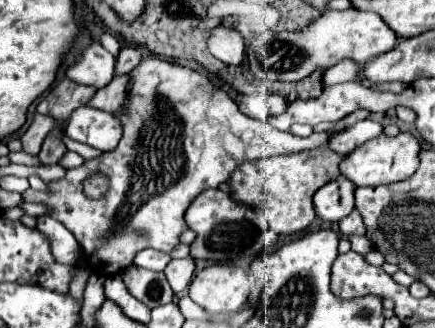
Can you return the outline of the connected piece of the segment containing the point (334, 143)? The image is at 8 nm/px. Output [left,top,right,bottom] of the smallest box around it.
[325,119,383,155]

